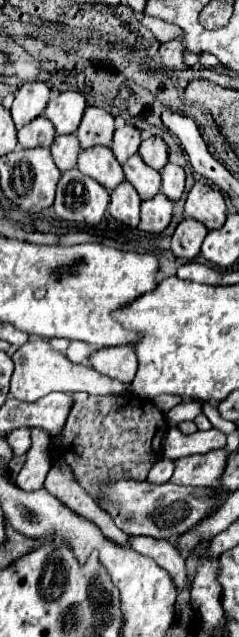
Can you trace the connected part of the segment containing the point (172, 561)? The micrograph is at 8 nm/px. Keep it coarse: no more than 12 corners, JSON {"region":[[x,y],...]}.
{"region":[[129,537],[129,545],[187,587],[185,555],[167,539]]}

